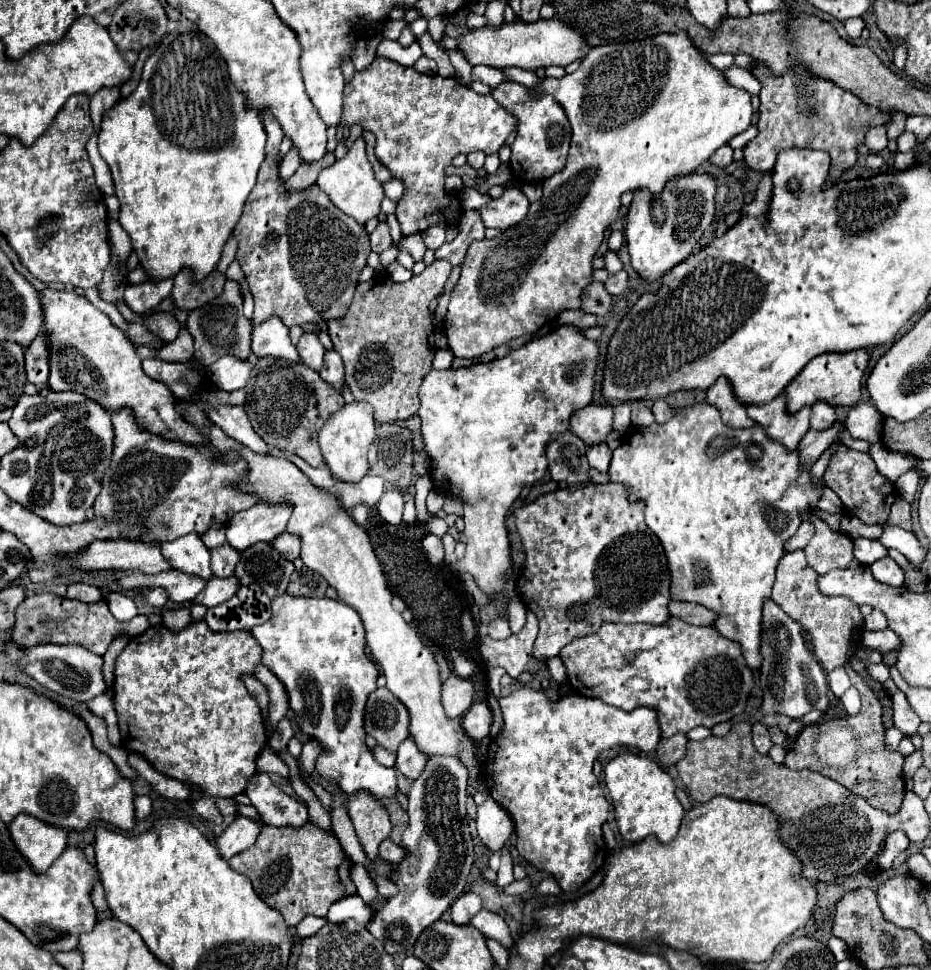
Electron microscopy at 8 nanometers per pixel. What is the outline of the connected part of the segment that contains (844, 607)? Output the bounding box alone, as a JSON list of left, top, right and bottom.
[771,551,863,671]

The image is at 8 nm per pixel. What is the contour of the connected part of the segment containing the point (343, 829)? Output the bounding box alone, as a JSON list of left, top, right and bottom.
[331,795,369,869]

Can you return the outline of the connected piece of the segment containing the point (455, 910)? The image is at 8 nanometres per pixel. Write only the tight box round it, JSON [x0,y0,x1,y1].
[449,891,481,925]

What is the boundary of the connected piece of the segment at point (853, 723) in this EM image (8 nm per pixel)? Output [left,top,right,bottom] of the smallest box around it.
[785,665,905,813]

